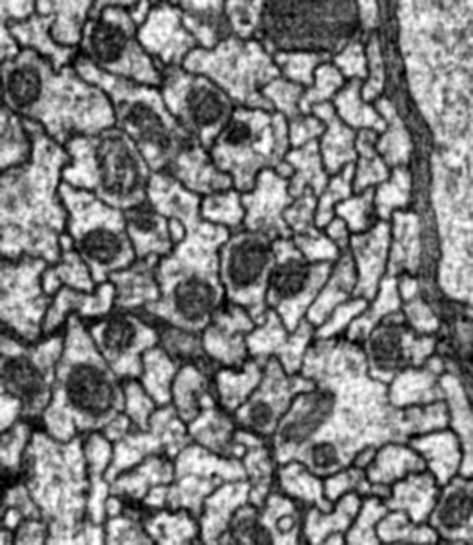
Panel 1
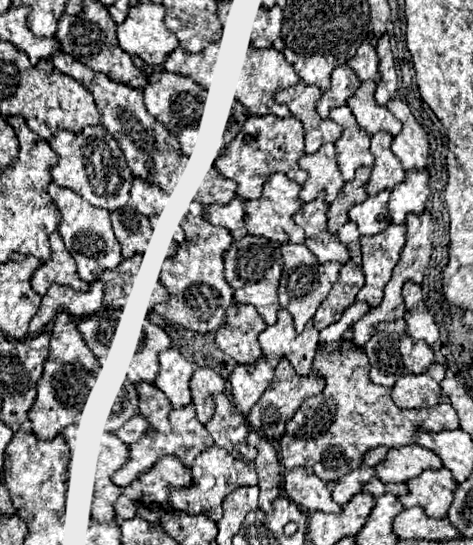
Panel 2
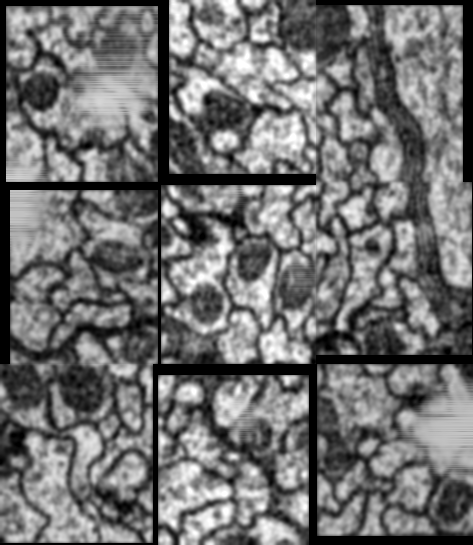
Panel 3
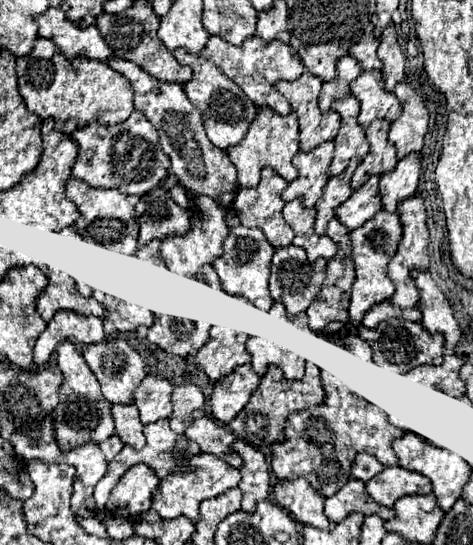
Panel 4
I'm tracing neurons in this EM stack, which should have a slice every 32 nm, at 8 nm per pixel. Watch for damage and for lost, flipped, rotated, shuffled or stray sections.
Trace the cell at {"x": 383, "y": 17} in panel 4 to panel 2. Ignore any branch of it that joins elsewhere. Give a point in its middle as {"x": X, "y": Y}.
{"x": 380, "y": 11}

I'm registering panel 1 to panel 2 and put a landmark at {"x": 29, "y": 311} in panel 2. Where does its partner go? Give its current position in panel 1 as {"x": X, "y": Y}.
{"x": 41, "y": 315}

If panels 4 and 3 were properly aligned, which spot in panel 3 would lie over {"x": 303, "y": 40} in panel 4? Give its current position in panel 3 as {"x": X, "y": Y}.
{"x": 299, "y": 45}

